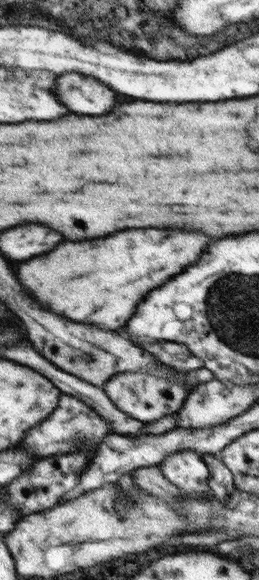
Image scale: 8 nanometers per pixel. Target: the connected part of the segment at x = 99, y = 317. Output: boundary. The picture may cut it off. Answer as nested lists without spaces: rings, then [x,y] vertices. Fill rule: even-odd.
[[[136,228],[130,232],[116,232],[114,236],[98,238],[96,242],[64,242],[62,248],[58,248],[58,252],[50,252],[48,258],[36,256],[32,260],[22,262],[18,266],[18,276],[22,276],[22,284],[26,284],[26,288],[32,290],[32,296],[36,296],[42,304],[48,302],[48,306],[54,308],[54,312],[62,312],[62,316],[70,316],[70,320],[94,322],[101,329],[110,328],[111,331],[118,331],[134,314],[142,296],[146,297],[146,292],[154,291],[174,274],[180,274],[188,264],[196,262],[210,242],[212,240],[204,232],[180,228]]]

